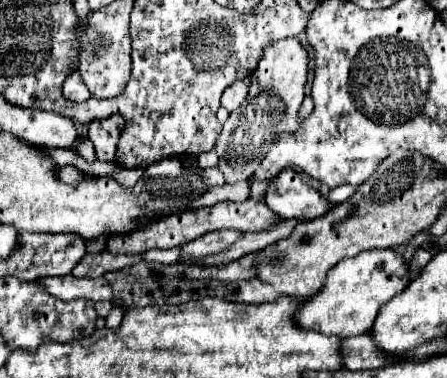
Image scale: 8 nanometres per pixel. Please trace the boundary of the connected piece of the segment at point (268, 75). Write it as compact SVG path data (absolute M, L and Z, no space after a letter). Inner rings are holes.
M288 37L276 41L264 49L264 55L252 77L258 79L258 95L248 97L248 101L230 113L224 131L216 143L220 155L218 169L224 173L226 183L248 181L256 171L260 159L276 143L282 131L296 131L300 127L298 109L304 99L308 75L308 51L302 47L298 37Z

